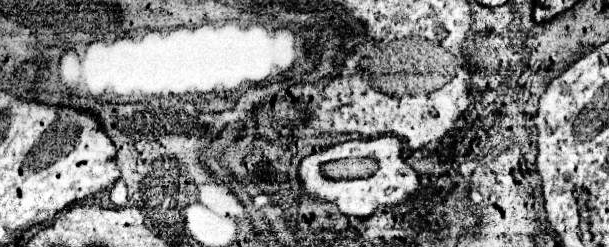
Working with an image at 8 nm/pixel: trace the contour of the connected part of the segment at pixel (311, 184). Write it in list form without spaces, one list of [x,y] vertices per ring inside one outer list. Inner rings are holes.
[[[378,136],[368,140],[348,140],[334,146],[328,146],[320,152],[314,152],[306,156],[298,166],[298,182],[302,188],[302,194],[310,200],[332,204],[346,216],[370,216],[380,206],[390,206],[406,200],[418,190],[418,174],[402,160],[402,142],[396,136]],[[340,158],[372,158],[378,162],[378,170],[368,178],[356,178],[356,180],[330,180],[324,178],[320,172],[320,164]]]

